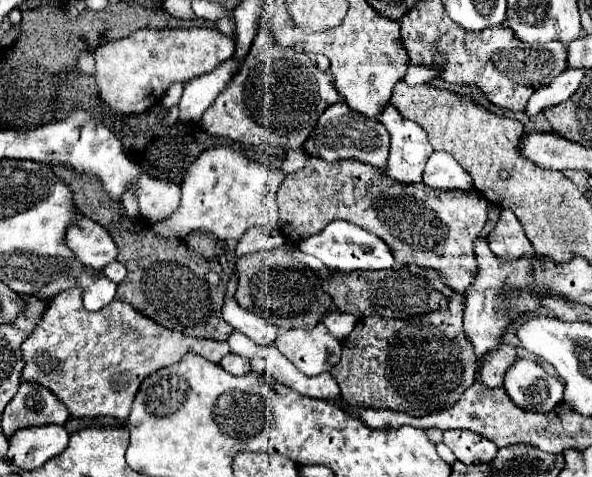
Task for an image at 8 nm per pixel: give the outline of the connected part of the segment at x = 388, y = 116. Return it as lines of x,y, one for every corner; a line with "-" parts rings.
386,102
378,120
392,136
386,176
406,184
418,182
422,176
422,166
426,166
426,158
434,152
426,132
418,124
406,120
390,102

